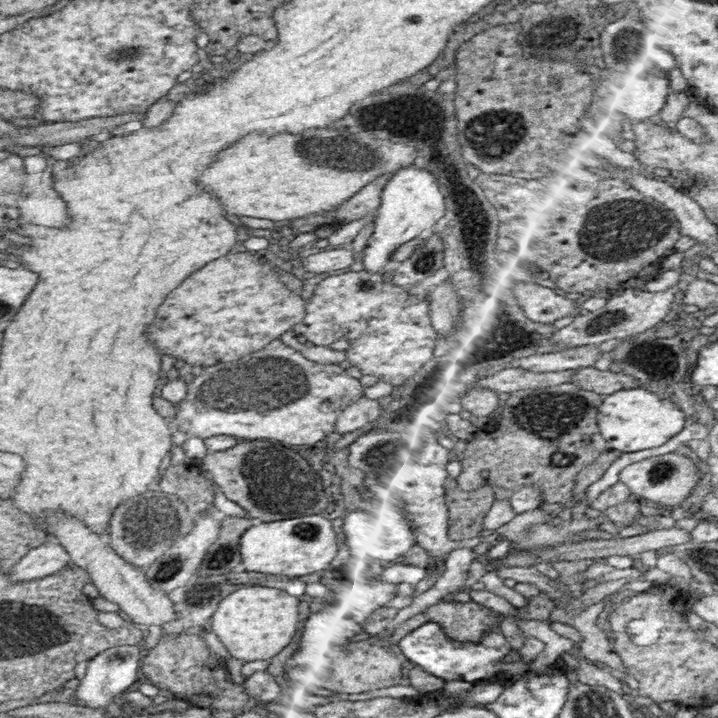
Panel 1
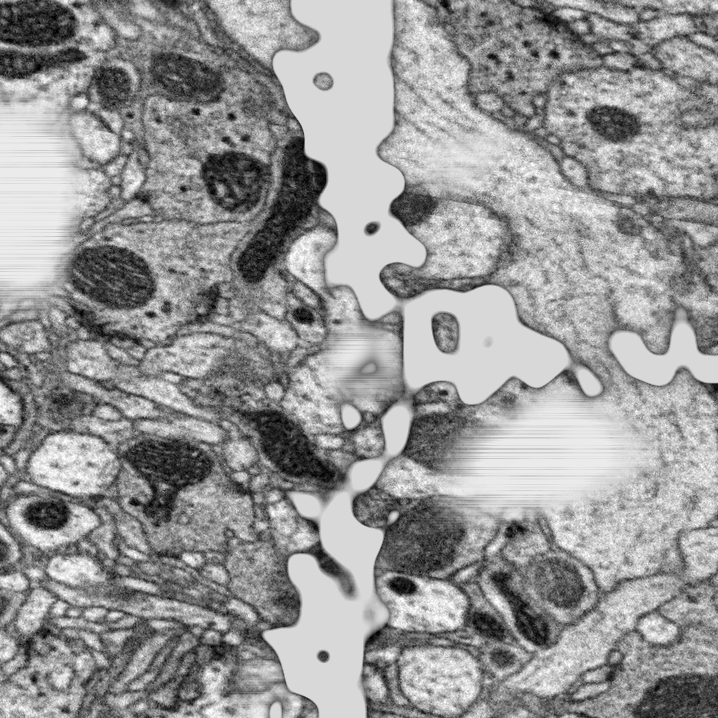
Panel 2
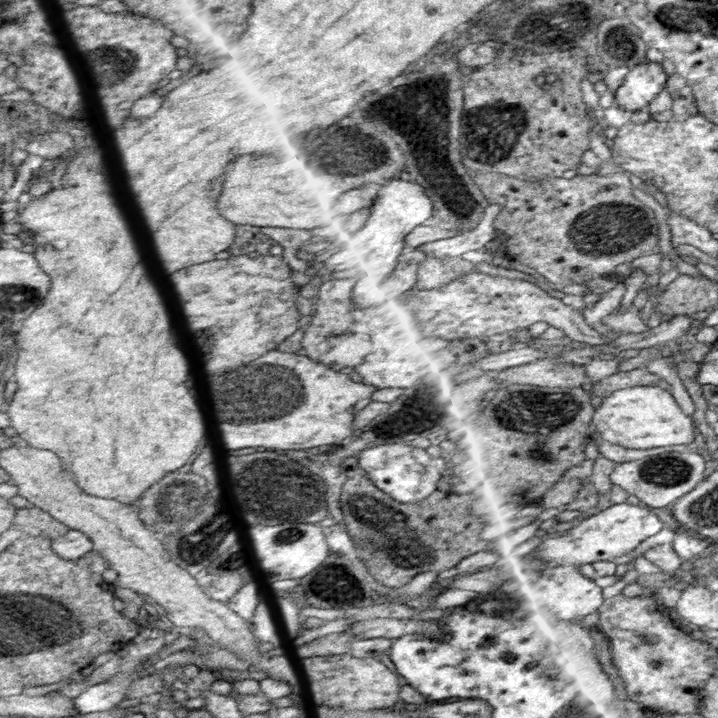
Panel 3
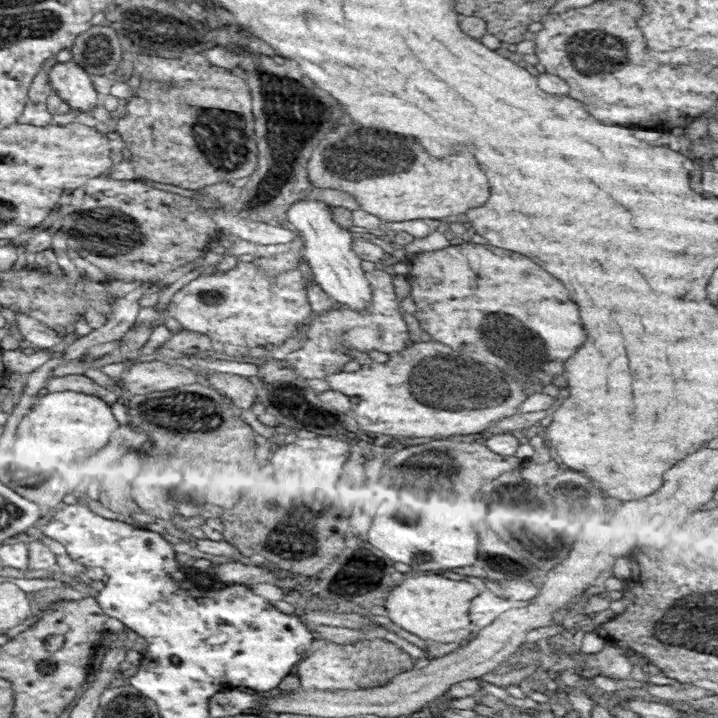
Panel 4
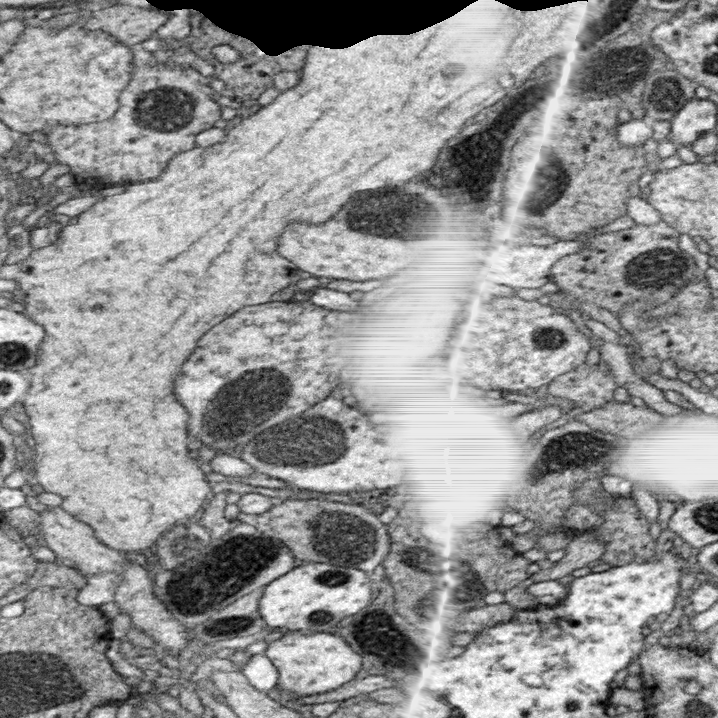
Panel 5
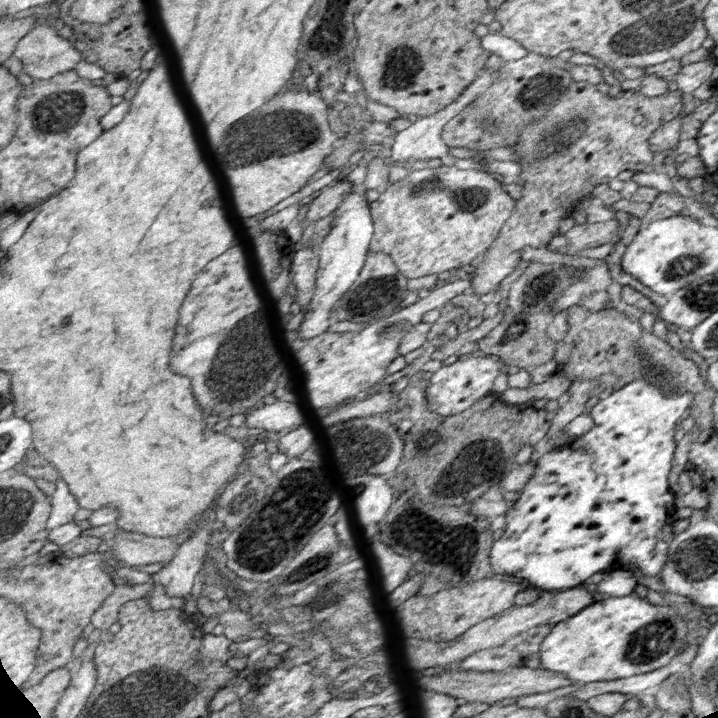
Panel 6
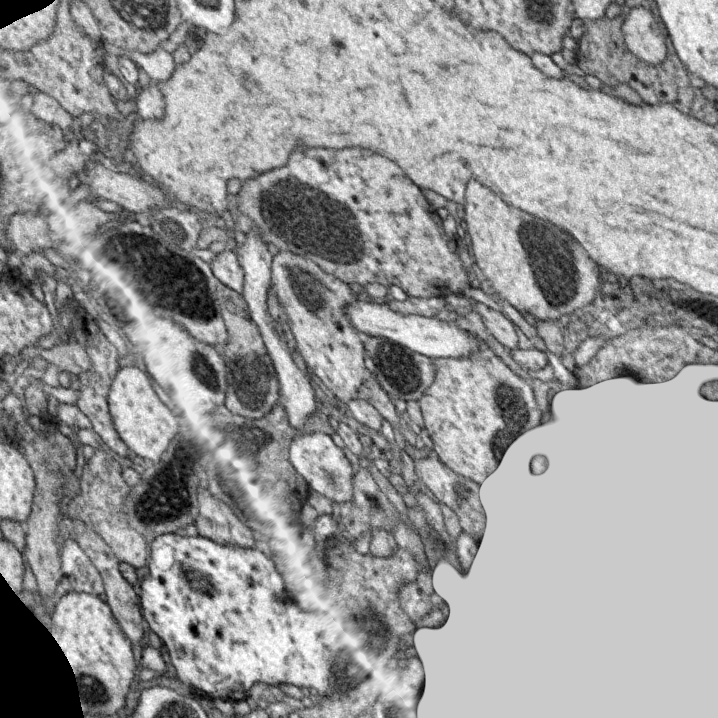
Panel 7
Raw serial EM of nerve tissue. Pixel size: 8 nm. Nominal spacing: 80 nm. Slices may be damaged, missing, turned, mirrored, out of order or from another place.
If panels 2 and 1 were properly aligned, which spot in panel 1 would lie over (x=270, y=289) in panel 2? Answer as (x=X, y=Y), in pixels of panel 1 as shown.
(x=456, y=242)

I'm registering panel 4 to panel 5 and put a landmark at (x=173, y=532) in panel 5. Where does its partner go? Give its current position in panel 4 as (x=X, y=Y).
(x=585, y=475)

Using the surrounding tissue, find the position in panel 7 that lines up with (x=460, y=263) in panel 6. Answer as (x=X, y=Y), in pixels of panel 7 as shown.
(x=439, y=445)

